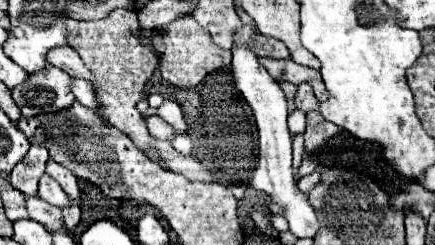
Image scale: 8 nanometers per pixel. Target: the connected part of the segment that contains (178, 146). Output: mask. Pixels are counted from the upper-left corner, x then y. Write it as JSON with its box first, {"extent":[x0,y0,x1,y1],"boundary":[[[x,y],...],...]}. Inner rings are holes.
{"extent":[171,132,193,154],"boundary":[[[175,132],[175,134],[173,134],[171,144],[173,144],[173,148],[175,148],[175,150],[181,150],[181,154],[192,153],[193,144],[187,132]]]}

